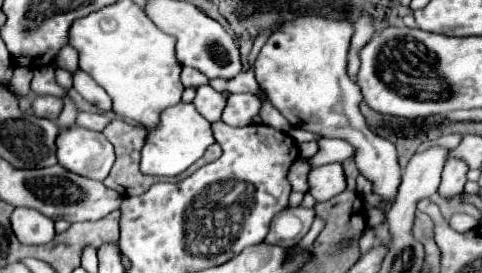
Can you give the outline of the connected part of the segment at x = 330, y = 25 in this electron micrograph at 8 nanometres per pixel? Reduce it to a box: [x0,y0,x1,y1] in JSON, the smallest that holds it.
[255,17,401,211]

